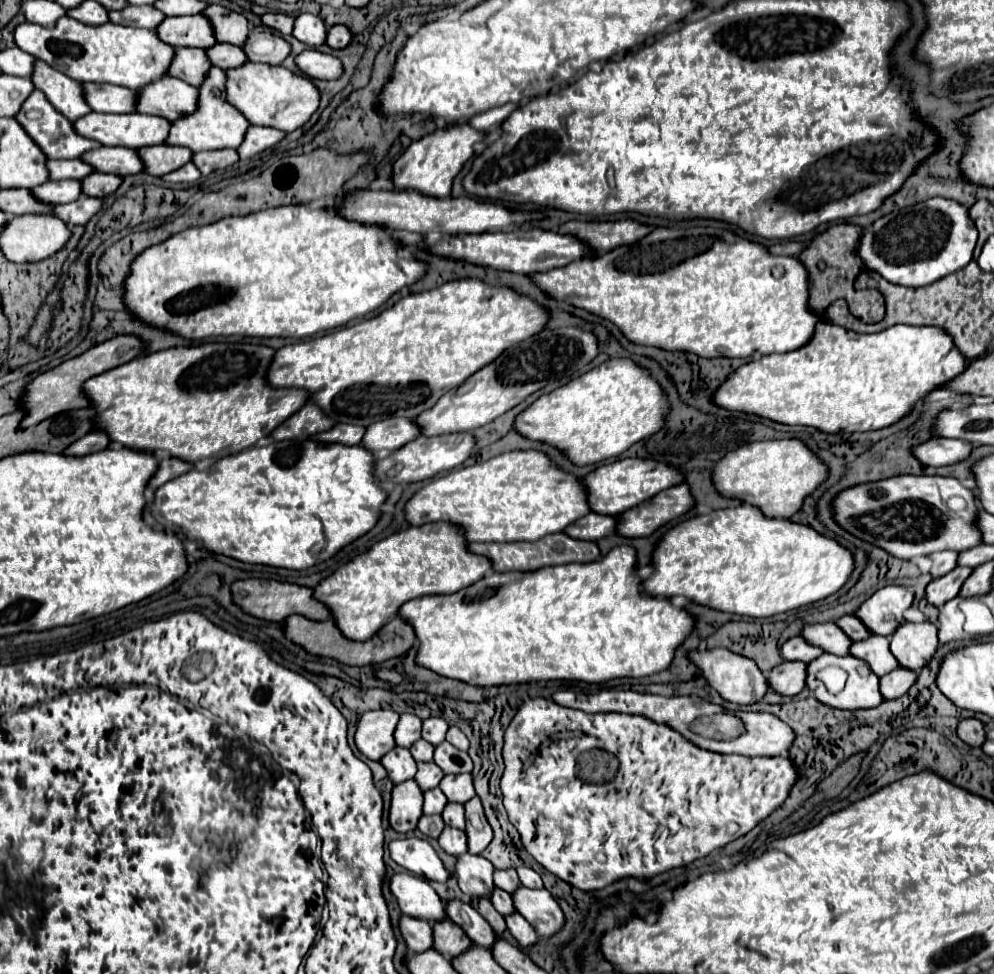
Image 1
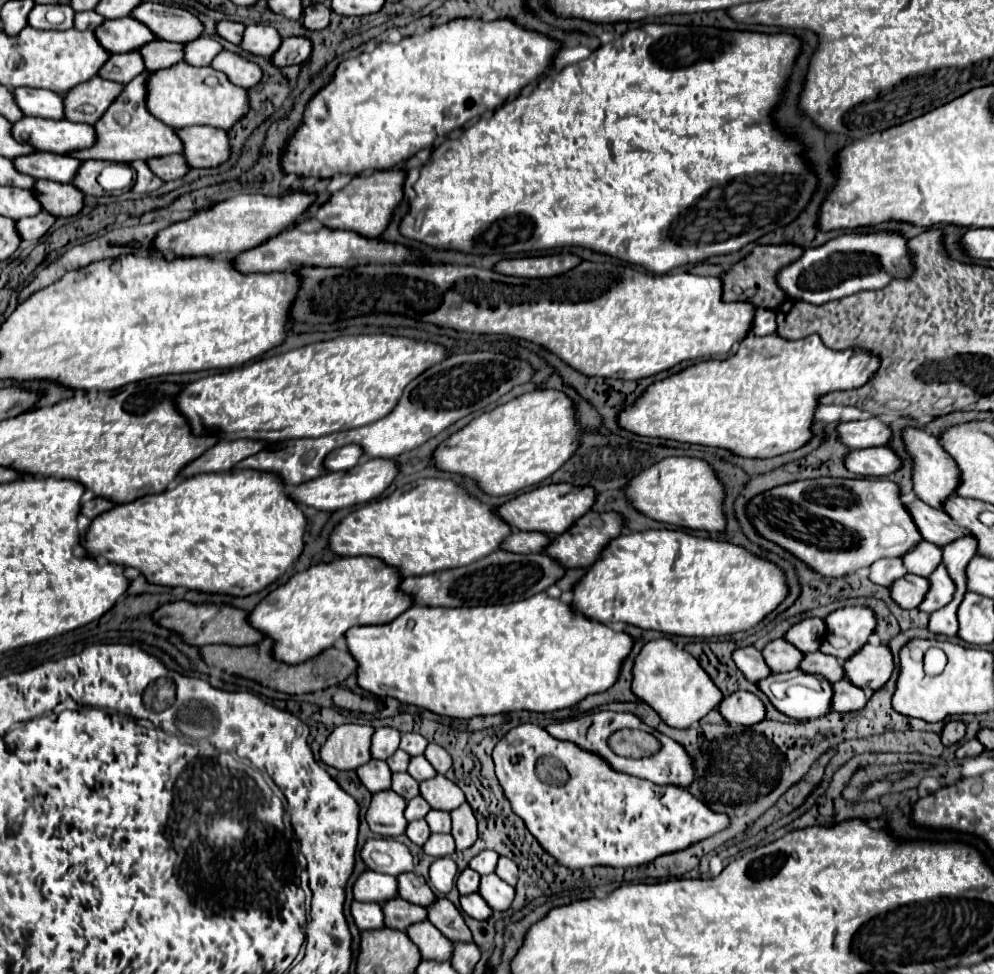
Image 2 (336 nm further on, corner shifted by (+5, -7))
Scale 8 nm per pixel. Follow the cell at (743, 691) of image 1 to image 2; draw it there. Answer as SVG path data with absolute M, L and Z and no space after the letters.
M658 638L642 646L634 658L630 690L636 698L646 702L664 724L678 730L698 724L698 720L714 710L724 698L720 690L716 690L714 682L708 680L708 674L704 674L696 658L686 650L676 648L668 638Z

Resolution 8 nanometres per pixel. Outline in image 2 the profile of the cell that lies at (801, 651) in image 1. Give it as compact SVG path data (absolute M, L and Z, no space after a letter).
M746 646L746 648L734 650L732 652L732 660L738 666L738 670L746 676L746 680L750 680L754 684L760 678L766 678L766 676L772 674L768 670L768 666L764 666L764 658L762 658L762 654L754 646Z

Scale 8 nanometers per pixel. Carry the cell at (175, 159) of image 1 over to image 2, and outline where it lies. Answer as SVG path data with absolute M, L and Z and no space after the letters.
M82 162L72 184L86 196L104 196L106 192L98 186L96 178L102 172L102 168L106 168L110 162Z

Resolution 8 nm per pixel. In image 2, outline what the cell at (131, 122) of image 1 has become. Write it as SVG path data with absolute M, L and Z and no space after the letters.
M22 118L12 124L12 136L18 142L34 146L34 150L66 154L92 146L96 140L92 126L68 122L68 120L46 120L46 118Z

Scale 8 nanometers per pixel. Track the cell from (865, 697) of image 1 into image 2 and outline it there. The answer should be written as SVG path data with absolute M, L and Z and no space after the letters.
M758 680L756 684L772 702L774 708L778 708L778 712L794 718L794 720L812 720L812 718L820 718L824 716L830 706L832 700L832 690L830 690L830 682L828 680L820 680L820 690L808 690L804 686L790 686L786 690L786 696L782 700L774 698L770 688L764 686L764 680Z

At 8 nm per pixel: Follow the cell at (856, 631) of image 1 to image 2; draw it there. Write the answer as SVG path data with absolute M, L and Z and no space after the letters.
M806 618L798 624L794 624L786 634L784 640L796 646L800 652L816 652L820 646L820 638L824 638L824 620L820 618Z

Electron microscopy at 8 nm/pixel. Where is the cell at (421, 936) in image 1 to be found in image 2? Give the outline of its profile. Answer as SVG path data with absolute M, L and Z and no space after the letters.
M352 902L350 904L352 918L360 930L376 930L384 928L384 916L380 910L380 904L364 904L364 902Z

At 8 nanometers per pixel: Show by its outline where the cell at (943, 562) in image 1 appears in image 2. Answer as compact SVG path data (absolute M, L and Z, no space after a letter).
M880 558L870 566L868 580L880 586L890 586L896 578L902 578L906 574L904 564L900 558Z

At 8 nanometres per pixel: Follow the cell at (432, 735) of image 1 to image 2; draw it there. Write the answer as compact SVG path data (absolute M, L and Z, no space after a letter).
M408 732L408 734L402 734L402 740L400 740L400 750L404 750L406 754L412 754L412 756L420 756L424 754L426 750L426 738L416 734L416 732Z

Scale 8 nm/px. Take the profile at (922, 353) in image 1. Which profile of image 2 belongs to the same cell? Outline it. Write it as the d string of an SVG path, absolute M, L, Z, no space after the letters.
M750 334L740 342L740 348L734 356L724 360L696 362L678 374L648 386L632 406L620 410L618 426L638 436L726 448L744 458L772 458L788 450L796 450L810 440L816 398L834 390L850 390L862 386L868 382L868 378L872 378L876 366L880 366L876 356L864 350L830 350L816 334L802 340L784 340L776 338L776 334L762 338Z

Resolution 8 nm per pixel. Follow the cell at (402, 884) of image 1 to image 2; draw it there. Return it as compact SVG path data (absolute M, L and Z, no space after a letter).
M364 870L356 878L356 882L352 886L352 894L354 894L354 900L358 900L358 902L382 904L388 898L396 896L396 880L394 880L394 876L388 876L388 874Z

